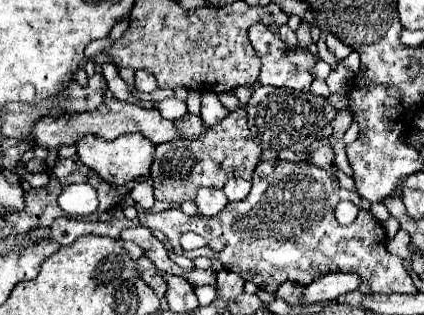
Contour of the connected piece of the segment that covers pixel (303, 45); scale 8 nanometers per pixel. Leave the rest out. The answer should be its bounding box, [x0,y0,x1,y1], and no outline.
[295,23,313,49]

